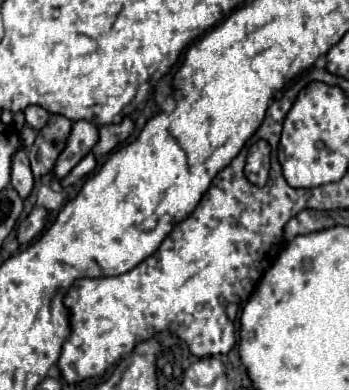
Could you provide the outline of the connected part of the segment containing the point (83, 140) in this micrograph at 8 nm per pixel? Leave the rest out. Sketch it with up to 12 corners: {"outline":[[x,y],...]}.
{"outline":[[72,124],[68,144],[52,176],[62,180],[96,144],[98,128]]}

